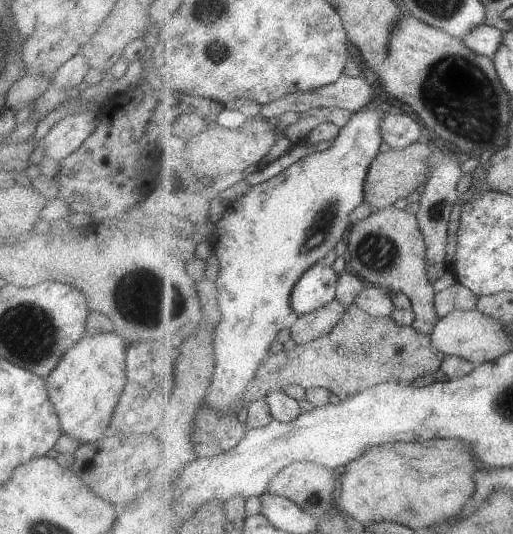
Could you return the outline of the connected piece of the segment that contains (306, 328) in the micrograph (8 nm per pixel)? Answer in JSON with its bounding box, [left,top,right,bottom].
[290,299,347,345]

